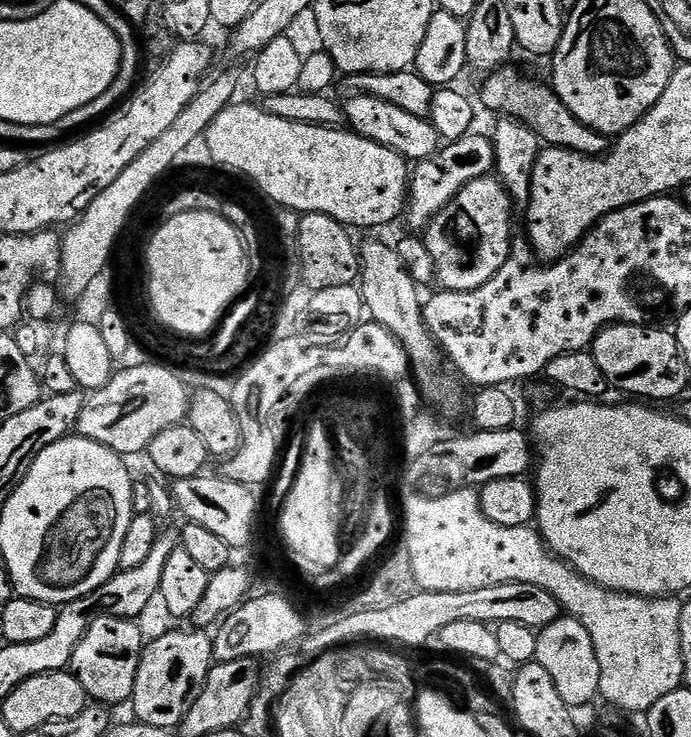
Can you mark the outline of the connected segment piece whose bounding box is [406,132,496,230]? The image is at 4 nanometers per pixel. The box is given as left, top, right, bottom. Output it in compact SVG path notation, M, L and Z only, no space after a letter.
M471 132L462 139L447 143L430 159L419 161L413 167L409 179L406 220L409 220L414 228L427 229L433 218L455 200L463 186L479 177L489 175L495 167L496 151L486 134L484 136L478 132Z

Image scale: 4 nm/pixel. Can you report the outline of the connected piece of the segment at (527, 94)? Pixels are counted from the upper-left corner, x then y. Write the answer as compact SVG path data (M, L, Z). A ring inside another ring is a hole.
M502 67L485 79L488 81L485 82L484 89L480 92L479 103L481 105L484 103L492 112L504 112L500 114L527 124L545 145L554 148L569 148L587 156L602 156L609 151L609 137L590 130L590 126L578 122L574 114L570 114L568 107L557 98L551 87L544 85L543 88L538 81L523 76L518 69L512 67Z

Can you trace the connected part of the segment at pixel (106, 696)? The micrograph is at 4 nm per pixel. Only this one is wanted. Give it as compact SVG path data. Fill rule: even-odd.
M98 616L82 642L78 642L78 650L74 650L70 671L78 678L78 682L82 682L95 703L113 706L112 704L127 705L131 701L138 678L140 657L144 655L146 647L144 632L138 625L136 620Z

